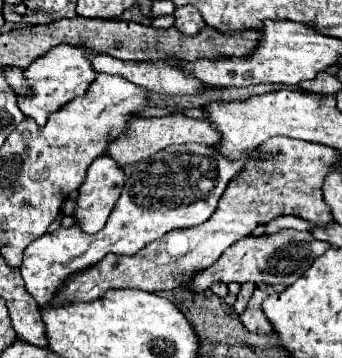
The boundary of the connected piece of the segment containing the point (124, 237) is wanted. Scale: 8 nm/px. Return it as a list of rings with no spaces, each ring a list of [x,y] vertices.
[[[187,143],[169,145],[149,159],[135,163],[131,175],[125,181],[121,197],[115,203],[115,211],[111,211],[107,225],[99,233],[87,235],[77,225],[73,225],[43,235],[25,249],[23,263],[19,267],[25,289],[33,295],[35,303],[43,307],[61,291],[67,277],[87,271],[107,253],[135,255],[143,245],[163,237],[167,231],[205,223],[217,209],[217,203],[229,181],[237,177],[251,159],[261,159],[259,151],[247,151],[241,159],[229,161],[213,147]]]

